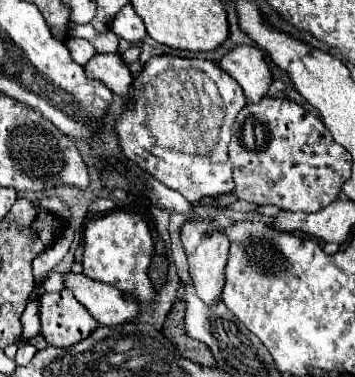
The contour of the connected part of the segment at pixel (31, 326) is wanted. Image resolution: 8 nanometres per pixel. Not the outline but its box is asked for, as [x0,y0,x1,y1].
[22,294,40,340]

